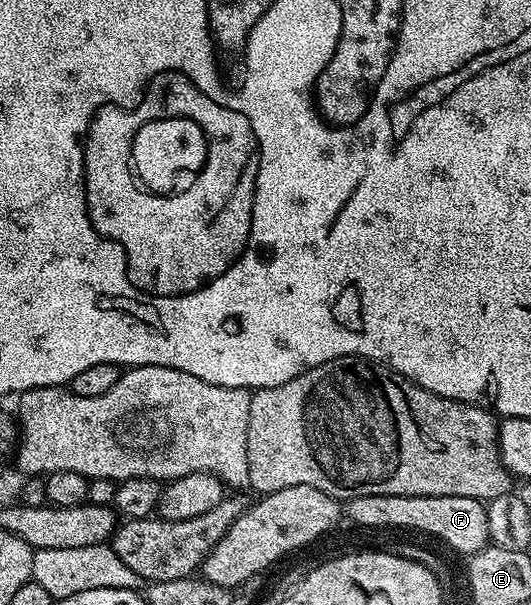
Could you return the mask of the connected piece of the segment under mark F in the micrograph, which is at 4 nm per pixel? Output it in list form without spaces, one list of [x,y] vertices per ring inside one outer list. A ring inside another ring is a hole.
[[[357,496],[344,508],[345,515],[354,519],[353,523],[371,530],[377,528],[411,528],[414,532],[423,532],[426,536],[435,536],[443,540],[450,548],[463,552],[466,558],[490,544],[488,514],[486,504],[476,498],[456,498],[455,496]]]

